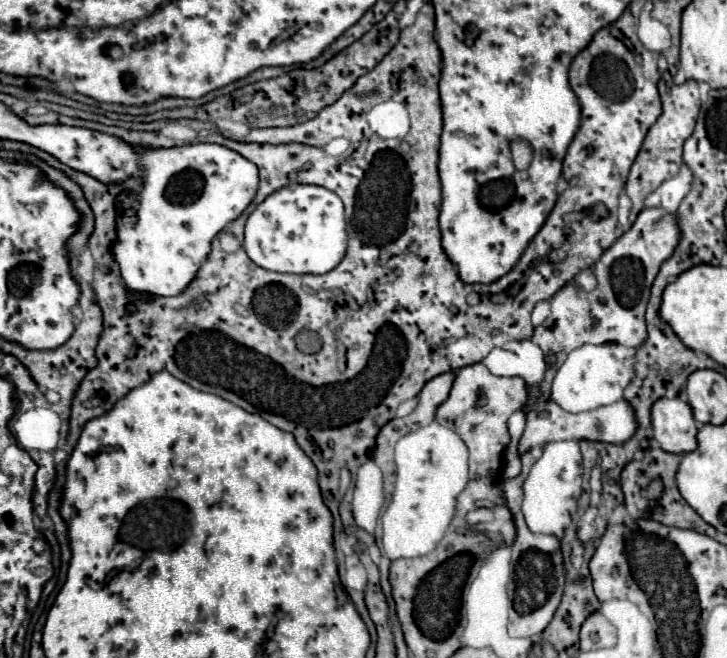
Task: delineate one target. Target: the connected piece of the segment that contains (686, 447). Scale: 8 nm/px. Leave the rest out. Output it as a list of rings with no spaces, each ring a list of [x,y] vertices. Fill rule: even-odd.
[[[658,398],[652,406],[654,440],[672,454],[692,452],[696,448],[696,422],[692,408],[680,398]]]

